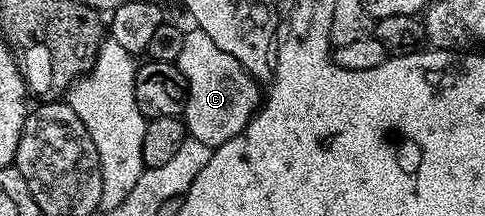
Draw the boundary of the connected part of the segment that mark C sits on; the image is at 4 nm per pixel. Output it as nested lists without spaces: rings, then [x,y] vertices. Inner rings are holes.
[[[191,29],[183,36],[177,66],[187,82],[185,122],[188,136],[212,149],[237,137],[261,106],[261,87],[225,49],[217,49],[204,31]]]

